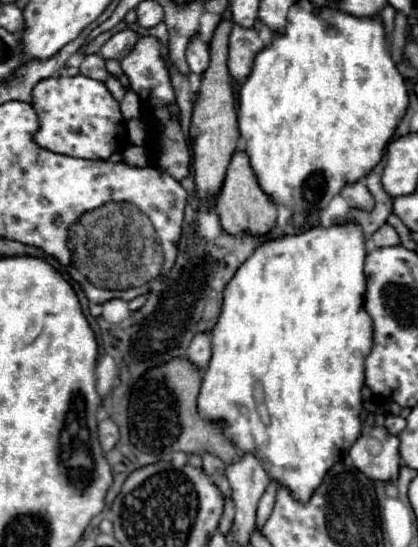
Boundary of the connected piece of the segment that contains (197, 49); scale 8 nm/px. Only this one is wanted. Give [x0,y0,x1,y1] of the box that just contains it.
[187,35,209,75]

